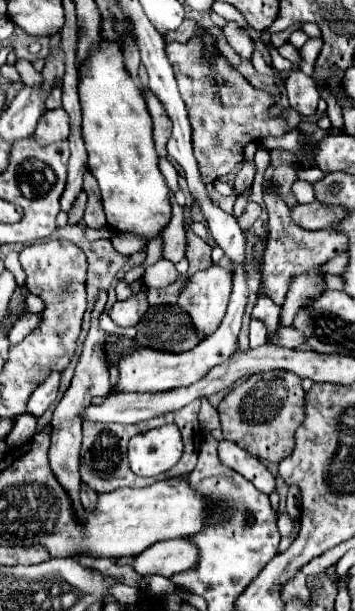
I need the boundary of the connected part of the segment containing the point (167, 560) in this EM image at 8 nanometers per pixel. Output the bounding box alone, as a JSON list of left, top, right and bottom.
[131,539,197,575]

